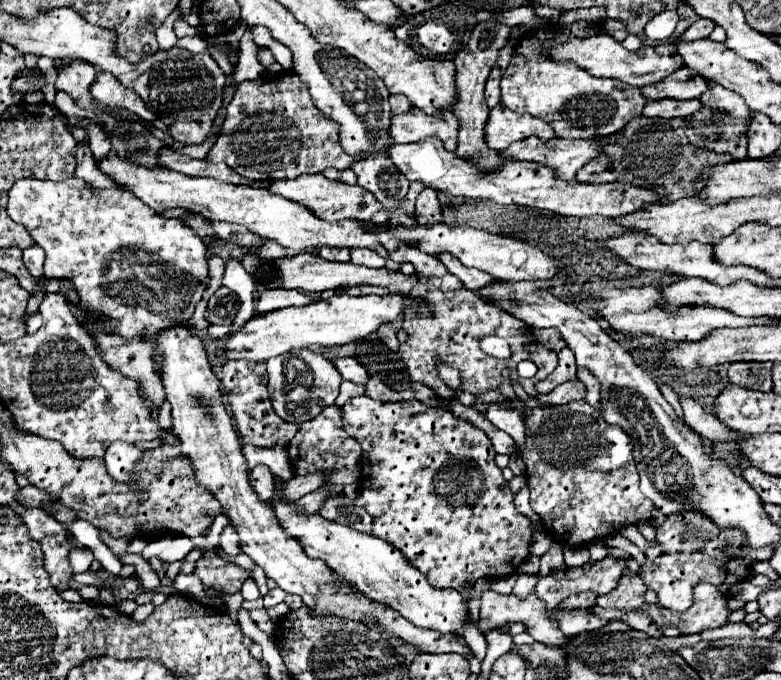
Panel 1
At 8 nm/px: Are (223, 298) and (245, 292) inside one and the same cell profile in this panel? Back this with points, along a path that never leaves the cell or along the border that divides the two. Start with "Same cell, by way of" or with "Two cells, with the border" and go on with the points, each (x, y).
Two cells, with the border (223, 286), (235, 291), (241, 300), (241, 308), (231, 325)

